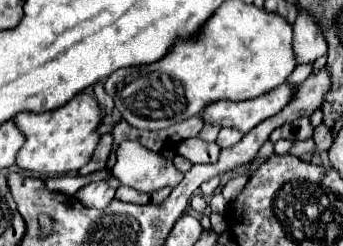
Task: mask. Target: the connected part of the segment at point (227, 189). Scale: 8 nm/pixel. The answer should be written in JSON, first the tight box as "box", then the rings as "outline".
{"box":[222,174,249,203],"outline":[[[243,174],[231,179],[226,186],[222,189],[222,195],[225,200],[230,203],[233,201],[243,190],[246,183],[248,182],[249,176],[247,174]]]}

